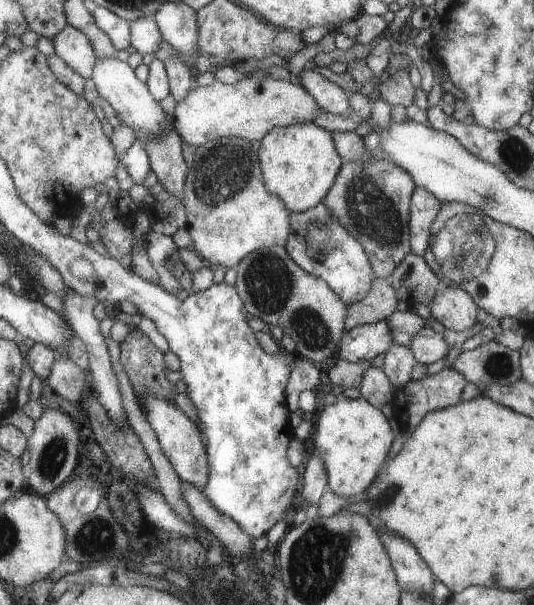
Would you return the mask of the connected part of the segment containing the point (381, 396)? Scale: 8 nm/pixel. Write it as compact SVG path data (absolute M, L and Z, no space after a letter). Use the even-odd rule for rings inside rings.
M371 366L366 368L359 386L359 399L365 399L378 409L384 404L392 406L392 394L395 389L381 369Z

